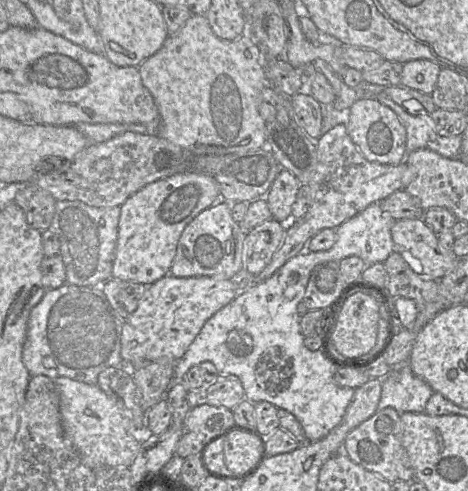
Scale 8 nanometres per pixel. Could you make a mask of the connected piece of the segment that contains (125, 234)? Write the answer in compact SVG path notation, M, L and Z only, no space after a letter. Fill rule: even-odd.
M183 173L150 183L130 196L120 207L118 238L112 266L112 277L151 285L170 273L179 238L185 227L203 210L220 199L215 180L206 174Z

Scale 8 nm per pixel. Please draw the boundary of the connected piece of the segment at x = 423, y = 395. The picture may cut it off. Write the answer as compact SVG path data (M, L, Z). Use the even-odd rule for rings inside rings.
M397 363L382 379L378 410L392 407L399 414L423 413L433 393L431 386L415 375L408 363Z

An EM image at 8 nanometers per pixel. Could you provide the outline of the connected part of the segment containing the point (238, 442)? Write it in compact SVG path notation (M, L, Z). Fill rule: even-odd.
M236 430L224 441L225 464L233 472L230 474L244 474L255 464L259 454L259 439L252 434Z

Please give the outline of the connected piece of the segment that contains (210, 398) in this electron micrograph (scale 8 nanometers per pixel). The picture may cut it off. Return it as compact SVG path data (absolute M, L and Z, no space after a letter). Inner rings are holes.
M219 375L202 391L202 400L209 405L233 410L243 399L245 391L235 375Z

